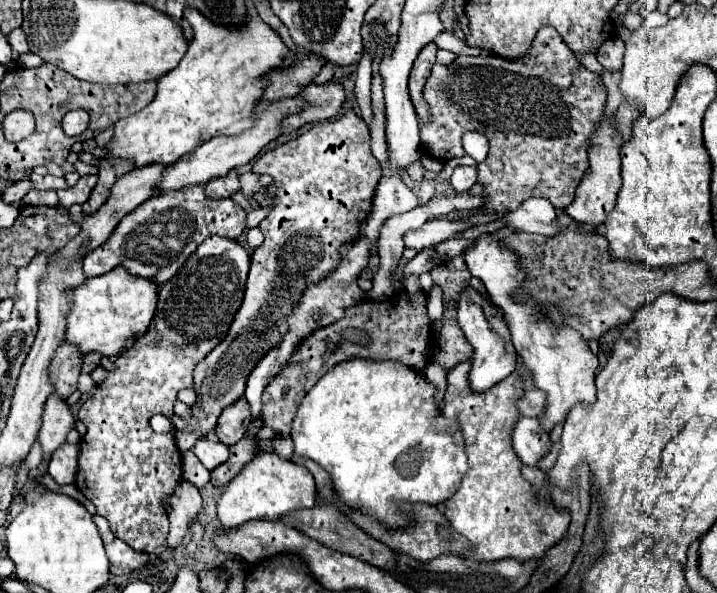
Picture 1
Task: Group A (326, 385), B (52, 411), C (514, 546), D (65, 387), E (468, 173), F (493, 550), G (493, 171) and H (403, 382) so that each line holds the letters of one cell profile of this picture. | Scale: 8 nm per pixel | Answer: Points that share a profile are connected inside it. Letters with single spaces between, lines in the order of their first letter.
A H
B
C F
D
E
G

